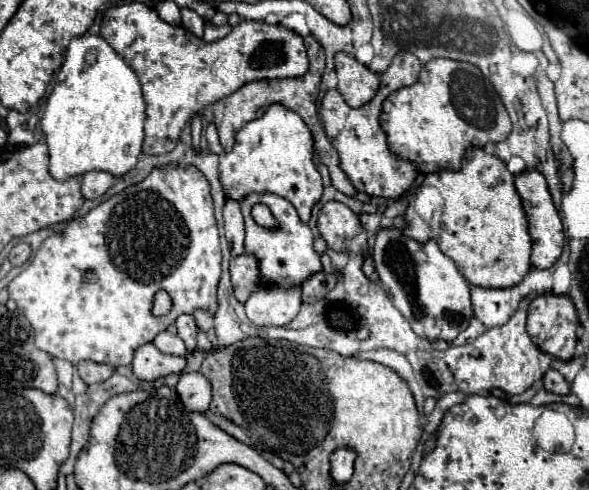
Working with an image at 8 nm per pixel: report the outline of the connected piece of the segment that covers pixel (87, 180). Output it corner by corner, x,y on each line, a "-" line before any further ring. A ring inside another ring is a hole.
93,170
83,174
81,178
81,192
85,198
95,200
99,196
103,196
113,184
117,182
117,178
109,172
101,172
101,170

